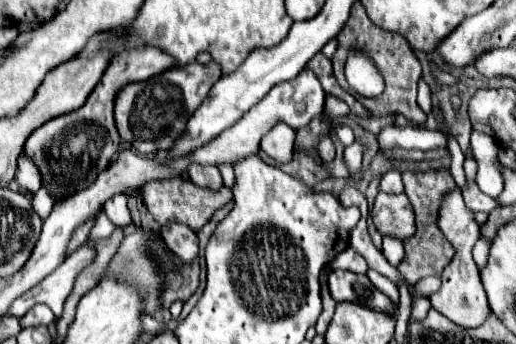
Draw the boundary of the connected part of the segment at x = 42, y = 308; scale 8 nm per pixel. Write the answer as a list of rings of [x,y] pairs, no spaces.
[[[36,305],[22,317],[22,327],[34,327],[34,325],[52,325],[56,321],[56,315],[46,305]]]

